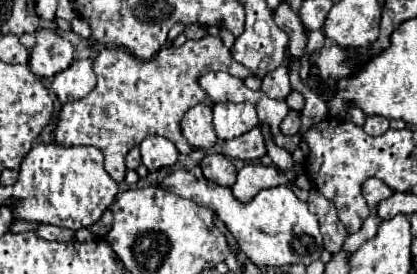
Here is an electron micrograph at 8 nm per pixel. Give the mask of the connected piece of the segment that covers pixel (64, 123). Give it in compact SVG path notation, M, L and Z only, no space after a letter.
M207 35L199 41L185 41L185 45L181 45L181 47L163 47L153 59L147 59L147 61L135 59L133 55L129 55L123 49L101 49L101 53L97 55L97 59L93 63L93 69L99 69L97 87L87 97L63 105L63 109L59 113L55 139L57 139L57 143L65 143L65 147L93 145L93 147L101 149L105 155L105 171L115 181L125 179L125 169L127 169L125 167L125 155L129 153L131 147L139 145L147 135L167 137L177 147L179 153L191 153L189 143L181 135L179 121L185 115L185 111L189 107L193 107L195 103L211 103L207 93L199 87L199 77L203 73L227 71L227 73L240 79L247 79L251 74L247 67L241 67L241 63L237 63L231 57L231 53L223 45L221 37L211 37L211 35Z

